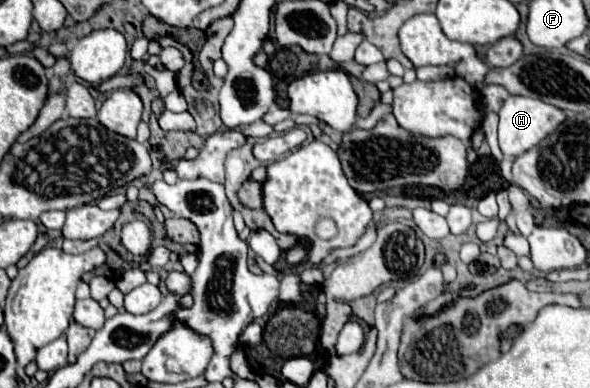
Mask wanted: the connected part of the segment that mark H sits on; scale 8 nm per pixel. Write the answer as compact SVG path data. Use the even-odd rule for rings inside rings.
M511 95L499 111L499 147L501 147L503 155L517 157L521 153L525 153L527 149L535 147L539 141L543 141L543 137L553 133L557 129L557 125L563 121L565 121L563 111L549 103L545 103L541 99L523 97L523 95Z

